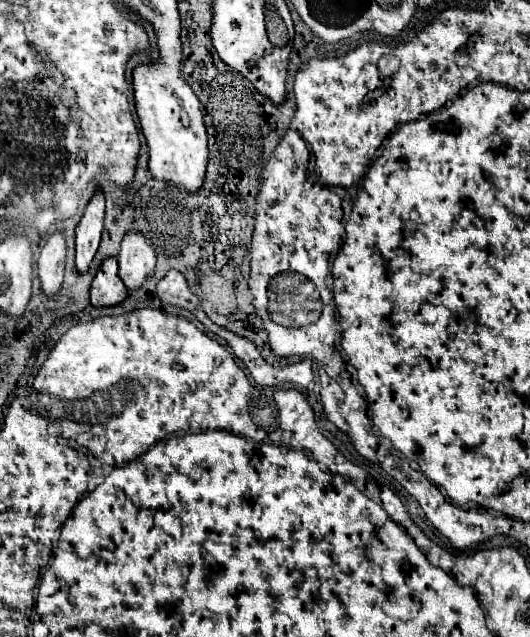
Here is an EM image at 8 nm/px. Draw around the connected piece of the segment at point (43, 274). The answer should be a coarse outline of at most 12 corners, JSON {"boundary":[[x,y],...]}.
{"boundary":[[54,232],[38,258],[46,296],[62,286],[66,244]]}

